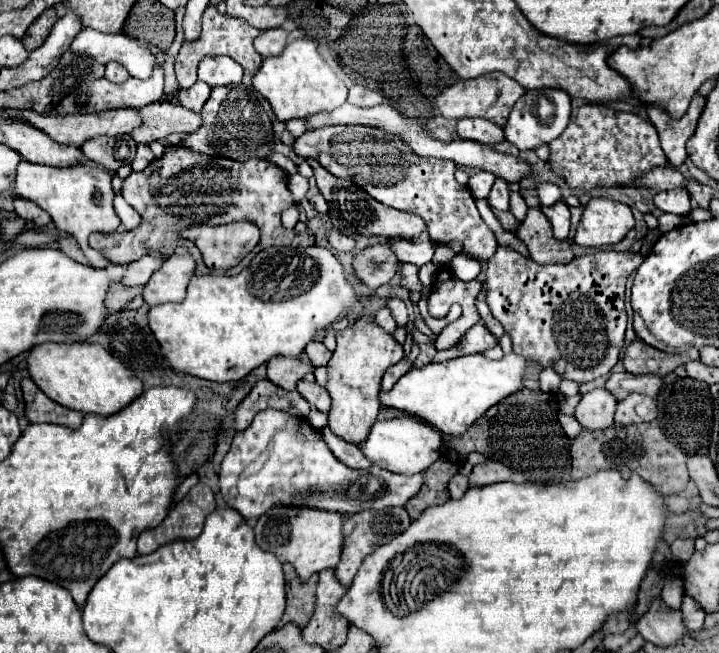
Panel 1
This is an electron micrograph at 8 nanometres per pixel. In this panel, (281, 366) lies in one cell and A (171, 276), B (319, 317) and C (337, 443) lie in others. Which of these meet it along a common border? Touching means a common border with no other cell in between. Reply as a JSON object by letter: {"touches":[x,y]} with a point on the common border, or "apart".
{"A":"apart","B":{"touches":[283,356]},"C":"apart"}

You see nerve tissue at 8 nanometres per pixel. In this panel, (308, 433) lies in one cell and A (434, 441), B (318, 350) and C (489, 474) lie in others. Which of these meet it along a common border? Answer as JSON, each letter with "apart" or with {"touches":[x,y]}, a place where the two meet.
{"A":{"touches":[395,471]},"B":"apart","C":"apart"}

